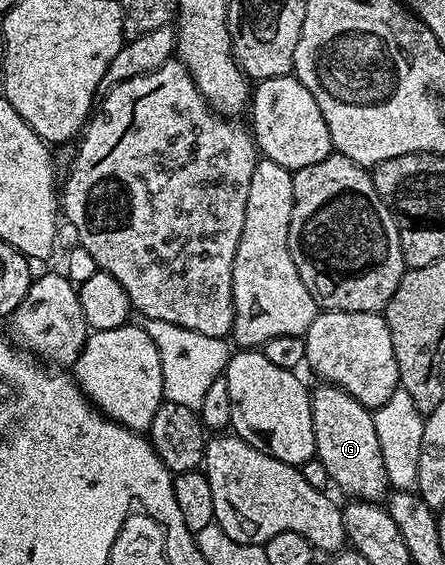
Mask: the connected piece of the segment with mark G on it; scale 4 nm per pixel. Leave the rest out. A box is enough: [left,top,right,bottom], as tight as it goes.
[311,383,390,503]

